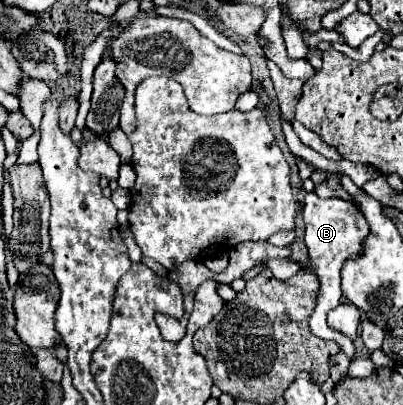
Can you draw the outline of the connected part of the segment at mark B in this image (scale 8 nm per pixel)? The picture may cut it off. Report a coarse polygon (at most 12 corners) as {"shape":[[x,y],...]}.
{"shape":[[351,201],[303,203],[305,245],[319,281],[315,337],[355,359],[353,341],[327,325],[341,303],[341,267],[367,237]]}

